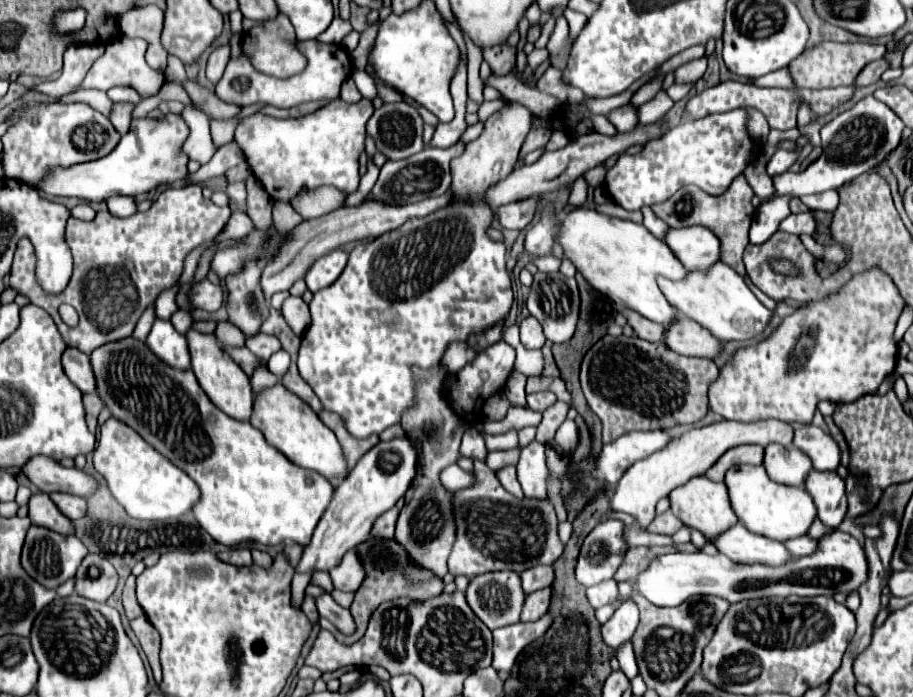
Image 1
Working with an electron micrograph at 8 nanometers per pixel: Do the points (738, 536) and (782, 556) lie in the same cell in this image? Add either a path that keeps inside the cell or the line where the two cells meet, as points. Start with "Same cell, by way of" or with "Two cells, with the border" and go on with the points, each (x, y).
Same cell, by way of (760, 545)

